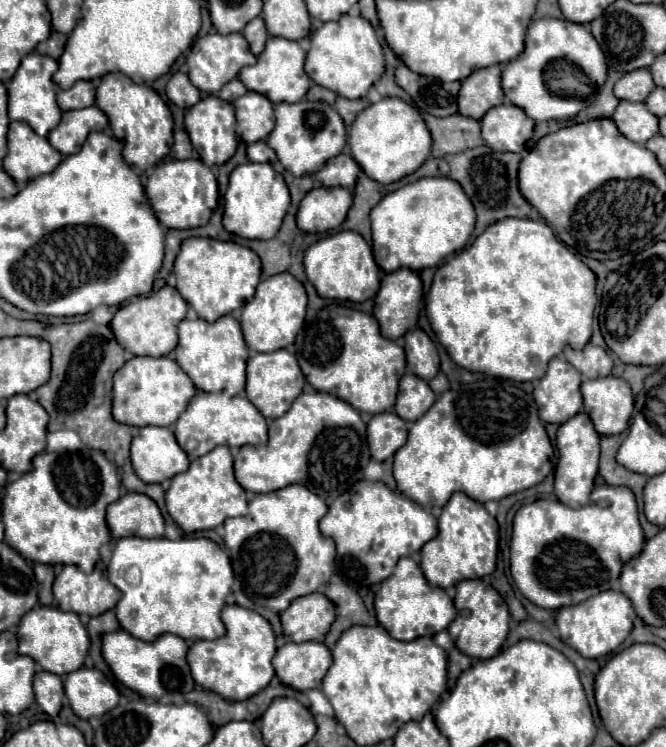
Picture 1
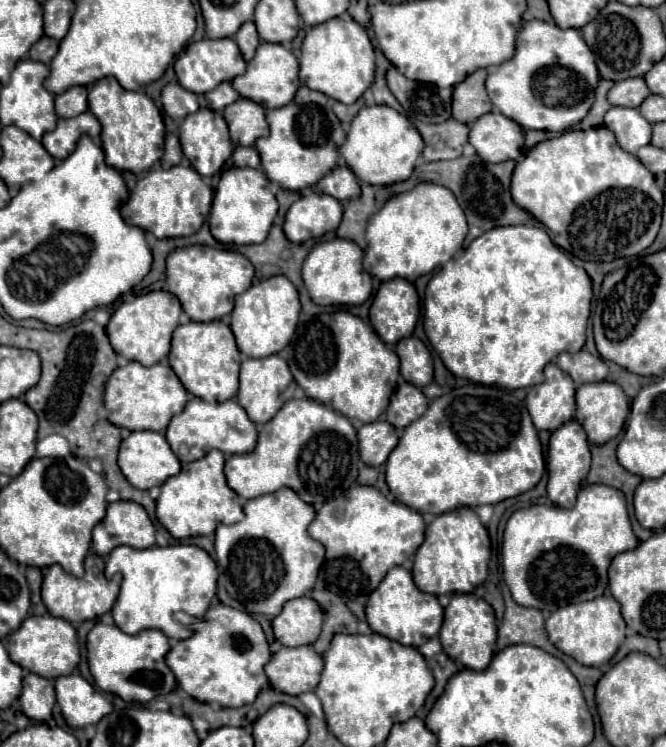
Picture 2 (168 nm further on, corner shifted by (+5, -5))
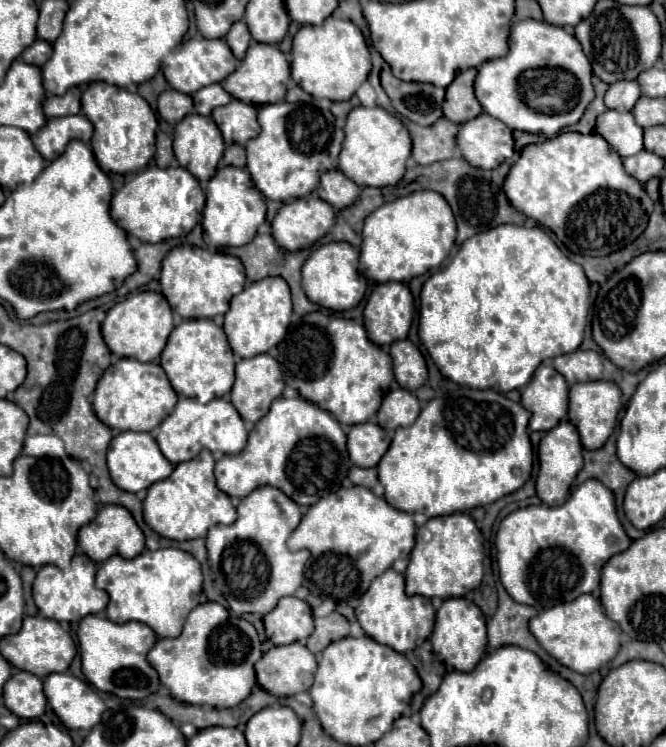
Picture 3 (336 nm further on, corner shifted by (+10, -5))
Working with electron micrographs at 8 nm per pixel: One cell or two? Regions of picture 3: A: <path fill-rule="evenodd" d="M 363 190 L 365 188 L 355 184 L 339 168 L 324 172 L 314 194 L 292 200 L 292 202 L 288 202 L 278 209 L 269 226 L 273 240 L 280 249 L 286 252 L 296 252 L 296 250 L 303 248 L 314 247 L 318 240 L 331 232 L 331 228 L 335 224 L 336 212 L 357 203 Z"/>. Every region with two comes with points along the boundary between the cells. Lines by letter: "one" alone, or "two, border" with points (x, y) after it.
A: two, border (314, 194), (325, 200), (336, 211)

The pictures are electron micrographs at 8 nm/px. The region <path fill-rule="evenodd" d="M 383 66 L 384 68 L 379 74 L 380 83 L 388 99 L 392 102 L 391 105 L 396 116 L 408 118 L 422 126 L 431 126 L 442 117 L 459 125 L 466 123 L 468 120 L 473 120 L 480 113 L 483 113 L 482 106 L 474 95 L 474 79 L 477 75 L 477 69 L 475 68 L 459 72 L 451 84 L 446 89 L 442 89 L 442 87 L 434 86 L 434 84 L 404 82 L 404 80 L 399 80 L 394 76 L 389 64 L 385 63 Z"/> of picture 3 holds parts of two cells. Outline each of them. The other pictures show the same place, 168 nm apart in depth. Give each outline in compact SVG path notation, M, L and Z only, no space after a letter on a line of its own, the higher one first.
M389 64L383 66L379 74L380 83L392 102L396 116L422 126L431 126L443 117L445 89L423 82L404 82L394 76Z
M470 68L459 72L454 80L445 89L444 103L442 104L443 117L459 125L473 120L483 113L482 106L474 95L474 79L477 69Z

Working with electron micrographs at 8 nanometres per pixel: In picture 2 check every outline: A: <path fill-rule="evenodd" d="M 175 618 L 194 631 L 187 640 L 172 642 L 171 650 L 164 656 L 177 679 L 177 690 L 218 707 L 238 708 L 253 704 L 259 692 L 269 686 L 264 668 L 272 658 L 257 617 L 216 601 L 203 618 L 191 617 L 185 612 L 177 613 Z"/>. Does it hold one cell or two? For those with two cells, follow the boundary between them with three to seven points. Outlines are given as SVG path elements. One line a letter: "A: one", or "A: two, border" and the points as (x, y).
A: one

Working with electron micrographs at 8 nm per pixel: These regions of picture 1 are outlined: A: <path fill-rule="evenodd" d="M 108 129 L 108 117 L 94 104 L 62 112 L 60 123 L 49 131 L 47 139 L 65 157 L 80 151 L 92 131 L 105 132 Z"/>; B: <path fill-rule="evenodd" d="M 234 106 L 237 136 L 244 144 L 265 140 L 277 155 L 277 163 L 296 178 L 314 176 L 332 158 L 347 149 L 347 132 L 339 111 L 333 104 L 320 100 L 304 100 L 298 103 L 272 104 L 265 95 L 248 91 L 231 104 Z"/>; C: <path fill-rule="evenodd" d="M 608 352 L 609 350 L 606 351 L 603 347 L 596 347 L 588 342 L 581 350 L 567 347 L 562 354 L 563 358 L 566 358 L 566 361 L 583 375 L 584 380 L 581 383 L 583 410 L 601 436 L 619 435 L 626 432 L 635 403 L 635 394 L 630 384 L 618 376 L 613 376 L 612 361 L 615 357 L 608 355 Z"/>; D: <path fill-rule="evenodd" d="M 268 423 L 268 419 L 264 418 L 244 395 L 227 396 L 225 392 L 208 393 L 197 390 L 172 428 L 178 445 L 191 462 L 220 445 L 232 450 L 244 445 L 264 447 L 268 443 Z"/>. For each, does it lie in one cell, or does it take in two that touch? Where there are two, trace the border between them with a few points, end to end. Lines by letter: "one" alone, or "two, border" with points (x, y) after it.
A: one
B: two, border (273, 104), (274, 126), (265, 139)
C: two, border (612, 374), (598, 377), (584, 379)
D: one

